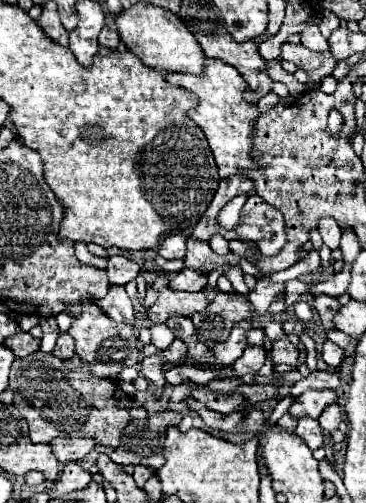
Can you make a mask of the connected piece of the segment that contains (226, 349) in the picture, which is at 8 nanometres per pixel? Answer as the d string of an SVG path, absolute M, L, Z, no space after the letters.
M241 321L237 327L233 327L231 335L227 341L219 343L217 347L213 347L213 355L215 355L215 361L213 363L203 363L203 361L197 361L193 357L187 357L183 361L177 361L177 363L163 363L163 371L169 371L177 365L193 365L193 367L199 367L199 369L225 369L225 367L231 367L235 363L235 359L243 353L243 349L247 347L247 341L245 341L245 335L247 331L251 329L251 325L247 321Z

